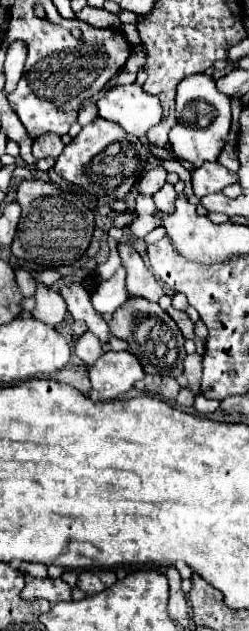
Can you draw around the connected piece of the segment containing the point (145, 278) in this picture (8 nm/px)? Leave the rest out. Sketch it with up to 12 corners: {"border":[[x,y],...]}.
{"border":[[119,243],[131,296],[159,302],[165,290],[139,252]]}

